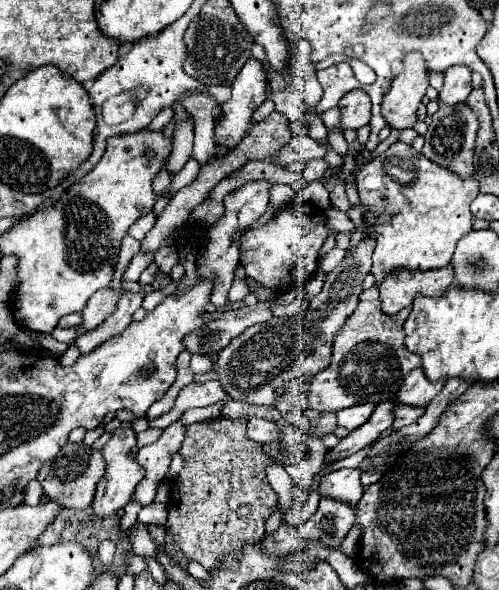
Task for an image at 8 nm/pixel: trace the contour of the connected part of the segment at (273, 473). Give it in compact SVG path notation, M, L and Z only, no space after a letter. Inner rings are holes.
M269 464L267 466L267 480L271 484L271 488L277 492L279 496L279 506L283 508L283 512L289 512L291 502L293 502L293 490L291 490L291 478L289 474L283 470L281 464Z

